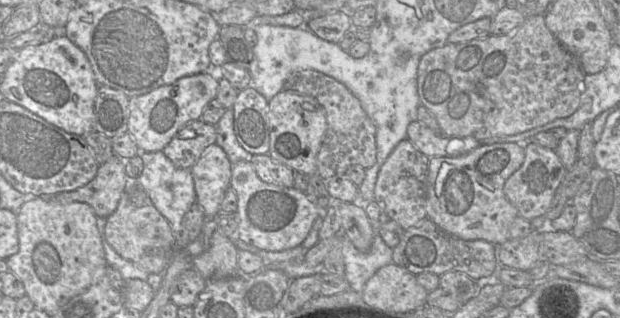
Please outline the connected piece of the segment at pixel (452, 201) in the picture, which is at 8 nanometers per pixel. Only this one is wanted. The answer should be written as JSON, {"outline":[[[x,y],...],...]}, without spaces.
{"outline":[[[518,143],[479,145],[466,154],[450,157],[431,157],[429,162],[426,215],[439,228],[463,240],[485,240],[500,246],[510,239],[510,226],[519,215],[517,208],[504,193],[508,178],[525,160],[525,148]]]}

